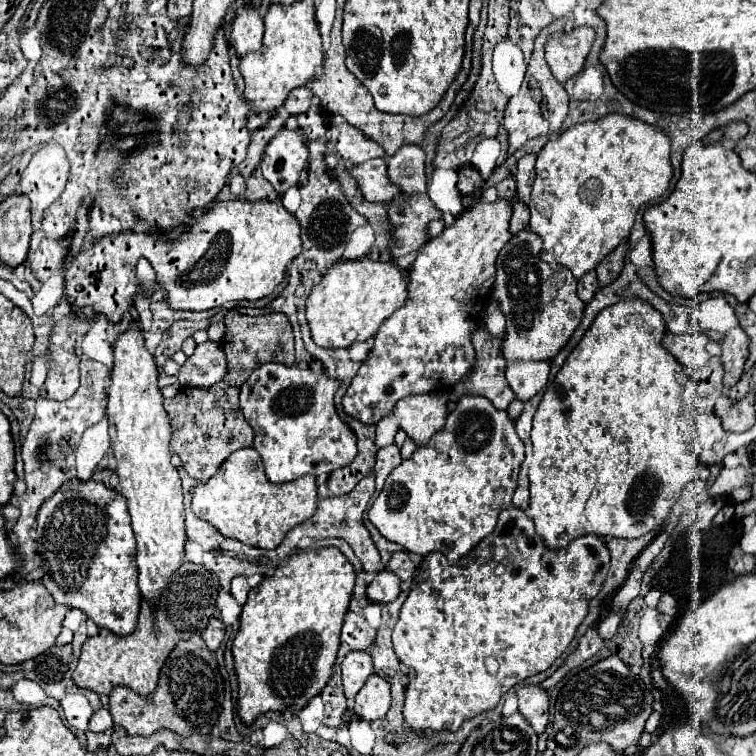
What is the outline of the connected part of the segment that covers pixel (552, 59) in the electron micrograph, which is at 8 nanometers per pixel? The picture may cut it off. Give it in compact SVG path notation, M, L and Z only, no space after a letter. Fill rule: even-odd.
M574 27L570 33L552 33L546 43L546 63L556 81L566 83L582 71L586 55L594 43L592 27Z

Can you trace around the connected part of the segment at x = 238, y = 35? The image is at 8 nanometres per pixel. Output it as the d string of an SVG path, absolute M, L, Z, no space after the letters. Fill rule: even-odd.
M244 7L232 19L228 43L230 43L230 47L234 47L234 51L238 55L246 55L250 51L260 49L262 33L264 33L264 21L258 15L258 11Z

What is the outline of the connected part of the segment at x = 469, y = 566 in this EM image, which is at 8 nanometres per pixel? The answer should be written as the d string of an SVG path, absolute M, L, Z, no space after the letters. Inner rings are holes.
M508 507L500 513L496 529L458 561L458 569L440 553L426 555L392 633L394 651L408 671L404 703L406 729L416 735L426 729L458 731L464 721L494 709L510 687L546 671L574 639L590 601L602 589L608 565L610 553L604 539L584 535L566 549L552 551L544 547L532 519L518 507Z

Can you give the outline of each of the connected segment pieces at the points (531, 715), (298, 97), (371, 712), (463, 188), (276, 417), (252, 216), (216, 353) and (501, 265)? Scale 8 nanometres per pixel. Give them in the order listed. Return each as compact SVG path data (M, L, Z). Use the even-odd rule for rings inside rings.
M526 685L516 691L516 697L518 697L518 713L526 717L526 721L532 725L532 729L538 735L544 733L550 723L548 693L538 685Z
M298 87L290 93L284 107L290 115L298 115L298 113L304 113L310 109L310 99L312 99L312 91L308 87Z
M370 675L366 685L354 697L352 711L366 721L382 719L390 709L390 685L378 675Z
M466 165L458 171L458 189L462 195L474 195L482 187L484 187L484 179L472 165Z
M266 363L252 371L240 389L240 409L254 429L252 447L260 453L272 483L288 483L302 475L322 475L346 467L356 457L356 437L340 421L334 407L338 381L310 369Z
M216 201L212 209L208 209L200 219L194 219L188 229L180 231L180 237L174 241L166 241L164 237L156 237L148 231L124 231L106 235L76 253L68 267L64 269L64 299L72 307L74 315L92 313L104 315L110 323L122 321L124 313L130 311L128 301L132 303L138 293L150 297L154 289L144 289L136 277L136 263L140 257L148 259L152 269L156 271L156 289L164 293L170 309L182 311L208 311L214 307L222 307L228 301L256 301L270 295L280 281L284 279L286 267L290 267L292 259L302 251L300 241L300 225L292 213L288 213L280 201Z
M206 341L204 347L196 347L196 351L186 359L178 381L182 387L210 387L220 381L224 373L226 357L222 347L214 341Z
M522 229L518 235L514 235L504 249L498 255L496 261L496 281L492 287L492 299L498 301L502 307L502 313L506 315L506 341L502 345L504 357L508 361L552 361L556 353L568 343L572 333L582 321L584 315L584 303L576 295L576 279L568 269L552 269L548 263L542 263L540 259L540 237L532 233L530 229Z

